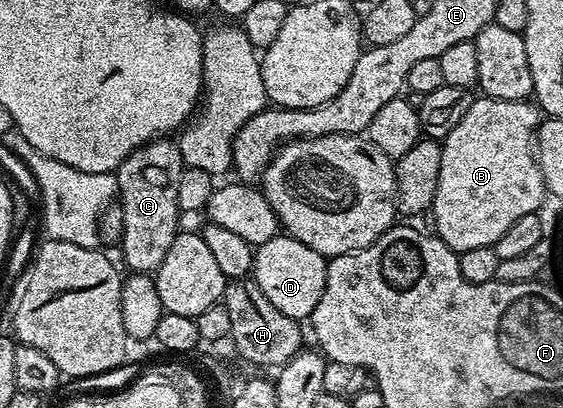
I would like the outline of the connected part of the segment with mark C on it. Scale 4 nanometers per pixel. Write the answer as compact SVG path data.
M154 139L131 151L115 171L117 197L123 215L119 234L121 257L133 273L152 274L161 265L161 257L177 237L177 184L183 164L173 139Z

